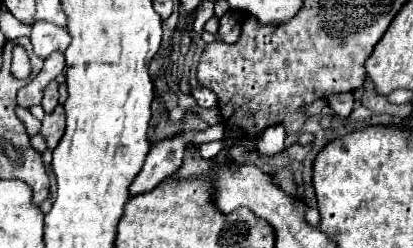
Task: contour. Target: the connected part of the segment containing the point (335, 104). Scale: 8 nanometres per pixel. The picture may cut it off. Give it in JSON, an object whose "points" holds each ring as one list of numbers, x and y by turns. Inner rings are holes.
{"points":[[339,93,339,95,329,95,329,107,333,109,335,115,339,117,349,117,351,109,353,109,353,93]]}

